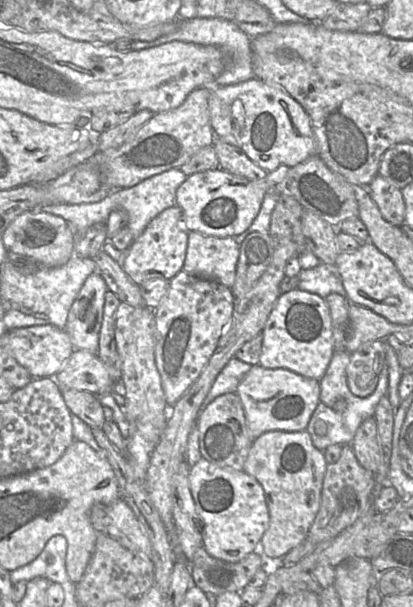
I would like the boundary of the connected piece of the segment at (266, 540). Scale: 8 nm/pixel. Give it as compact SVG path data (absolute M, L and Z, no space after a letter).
M270 431L253 440L243 470L262 486L269 510L269 526L261 538L259 549L265 557L262 567L272 566L273 562L281 560L307 539L320 508L327 465L323 452L313 445L307 431Z

